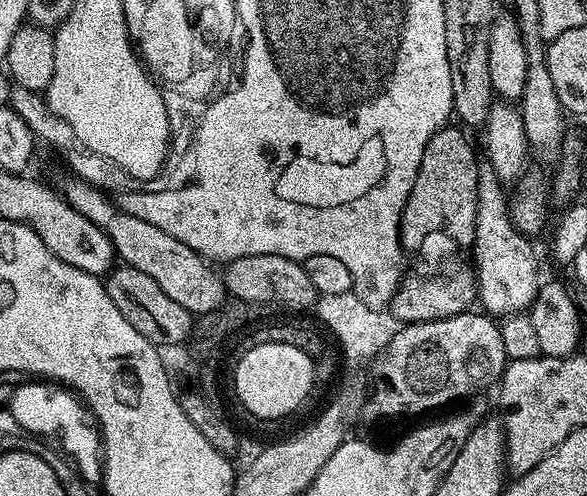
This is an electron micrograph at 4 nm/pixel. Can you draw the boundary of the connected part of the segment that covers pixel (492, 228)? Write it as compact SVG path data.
M485 158L480 159L477 166L477 222L475 223L475 268L477 273L477 300L482 311L492 318L506 318L526 313L531 303L537 298L541 287L539 280L539 260L535 257L535 248L530 244L528 237L516 228L511 221L511 210L509 207L509 196L506 196L505 185L499 181L493 170L493 162Z

